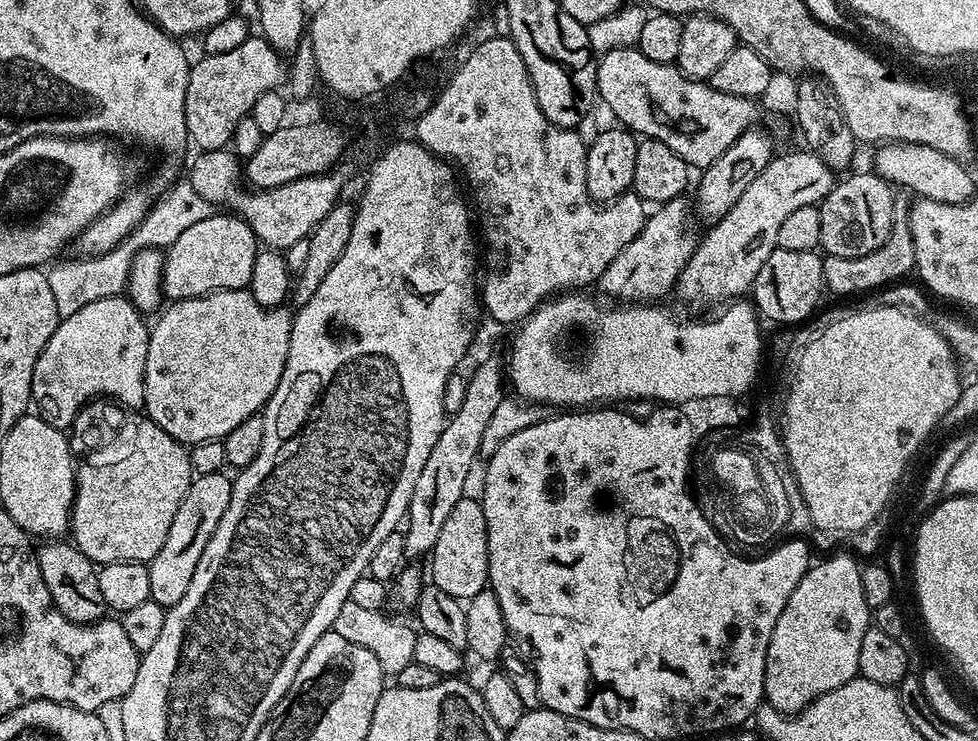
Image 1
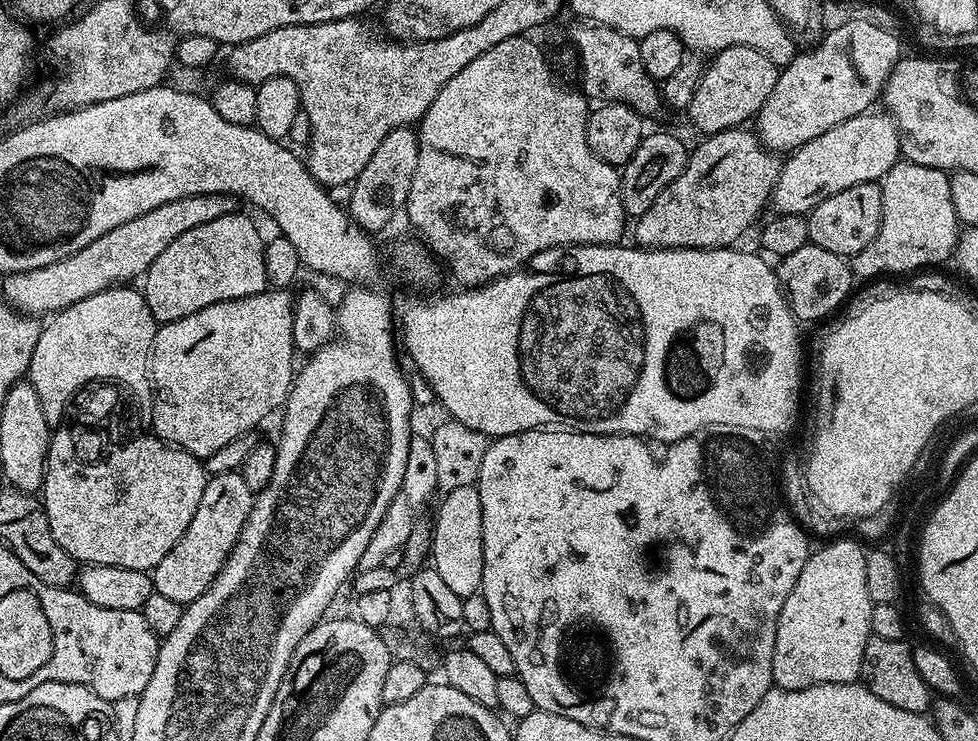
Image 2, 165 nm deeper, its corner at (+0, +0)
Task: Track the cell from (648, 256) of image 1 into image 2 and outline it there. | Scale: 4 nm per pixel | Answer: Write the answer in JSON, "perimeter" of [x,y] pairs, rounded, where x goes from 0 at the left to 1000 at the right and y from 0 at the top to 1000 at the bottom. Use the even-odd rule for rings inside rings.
{"perimeter":[[[764,171],[743,173],[729,184],[720,184],[717,194],[713,200],[707,201],[701,224],[697,229],[697,235],[693,235],[693,240],[689,240],[689,246],[685,246],[685,251],[681,251],[681,256],[677,256],[677,262],[673,262],[673,267],[669,267],[669,274],[665,277],[665,283],[661,283],[661,289],[656,289],[650,298],[650,324],[649,328],[656,335],[742,335],[754,328],[753,323],[772,300],[778,296],[777,285],[782,279],[786,279],[789,269],[789,258],[798,239],[799,212],[794,206],[784,201],[777,192],[777,185],[772,177],[766,175]]]}

